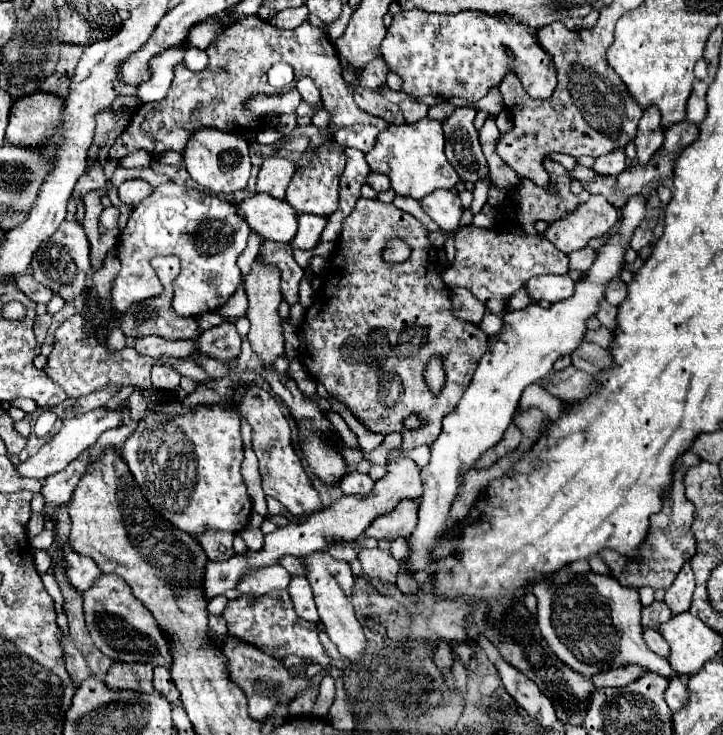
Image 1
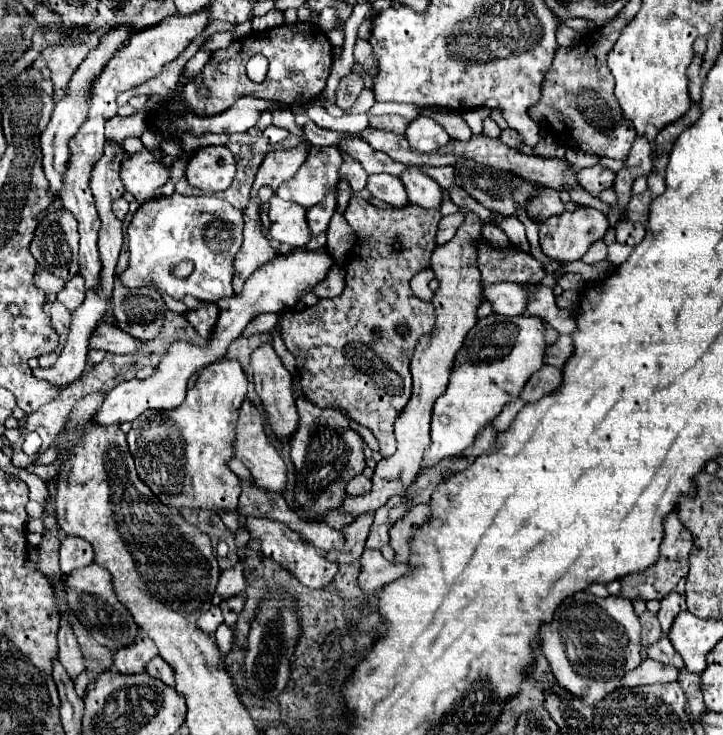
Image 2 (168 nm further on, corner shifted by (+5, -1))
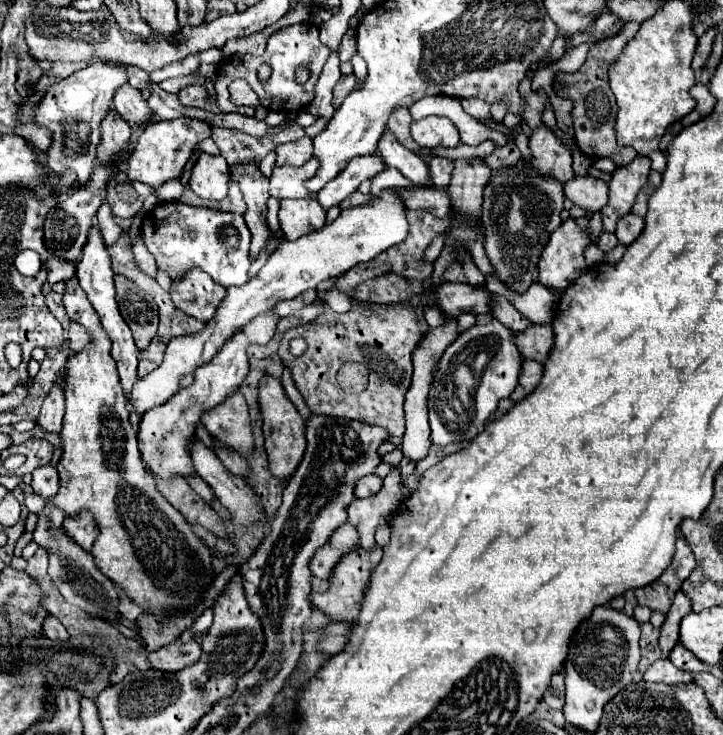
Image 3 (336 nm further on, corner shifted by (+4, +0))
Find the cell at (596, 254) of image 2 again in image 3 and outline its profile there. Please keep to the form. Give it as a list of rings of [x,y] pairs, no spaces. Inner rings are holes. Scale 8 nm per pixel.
[[[602,232],[602,234],[598,236],[598,242],[596,242],[596,246],[598,246],[602,252],[608,252],[608,250],[616,248],[616,244],[618,244],[618,238],[616,238],[614,234],[608,234],[608,232]]]

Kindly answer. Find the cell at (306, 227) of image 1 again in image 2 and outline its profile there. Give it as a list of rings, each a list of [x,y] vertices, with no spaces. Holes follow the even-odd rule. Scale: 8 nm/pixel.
[[[333,189],[333,193],[329,193],[329,197],[325,197],[325,201],[319,201],[319,205],[315,205],[313,209],[307,211],[307,219],[309,219],[309,227],[313,231],[313,235],[319,235],[321,231],[327,229],[331,215],[337,209],[337,189]]]

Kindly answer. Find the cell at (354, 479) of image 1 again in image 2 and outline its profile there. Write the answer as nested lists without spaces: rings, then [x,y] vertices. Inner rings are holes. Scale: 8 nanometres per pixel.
[[[355,475],[349,483],[347,483],[347,495],[365,495],[371,489],[371,479],[367,479],[365,475]]]

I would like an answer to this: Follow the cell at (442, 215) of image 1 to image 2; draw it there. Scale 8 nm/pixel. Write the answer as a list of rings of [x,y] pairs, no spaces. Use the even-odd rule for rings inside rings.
[[[407,167],[401,173],[401,181],[409,193],[409,201],[423,209],[439,209],[441,207],[441,187],[429,175],[425,175],[419,167]]]

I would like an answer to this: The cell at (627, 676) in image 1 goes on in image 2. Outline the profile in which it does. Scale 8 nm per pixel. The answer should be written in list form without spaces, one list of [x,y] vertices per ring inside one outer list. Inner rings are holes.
[[[643,659],[641,665],[633,671],[629,671],[623,679],[625,687],[639,687],[639,685],[651,685],[651,683],[671,683],[677,681],[679,671],[671,665],[653,661],[653,659]]]

